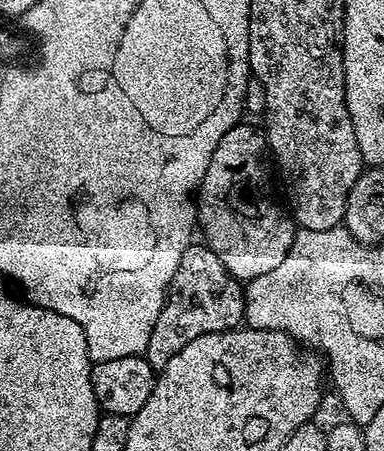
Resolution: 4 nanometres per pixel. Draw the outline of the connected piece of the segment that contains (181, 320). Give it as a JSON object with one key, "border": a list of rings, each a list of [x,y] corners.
{"border":[[[206,243],[188,244],[167,286],[167,298],[153,326],[153,334],[149,334],[149,346],[145,353],[149,366],[161,370],[169,358],[181,350],[181,346],[189,346],[189,342],[193,342],[193,338],[201,338],[201,334],[228,332],[230,328],[240,327],[244,323],[243,299],[244,285],[233,274],[229,274],[229,270],[225,270],[221,258],[217,258],[217,254],[213,254]]]}

